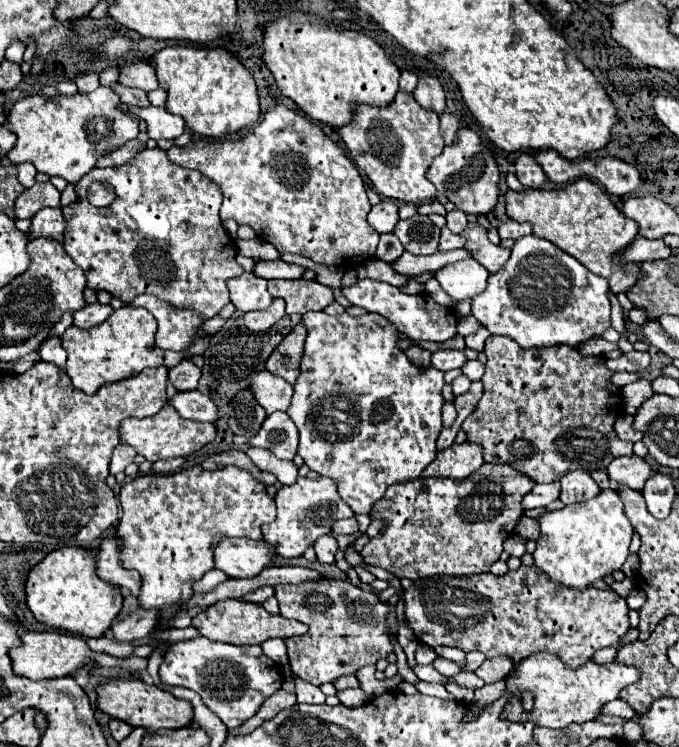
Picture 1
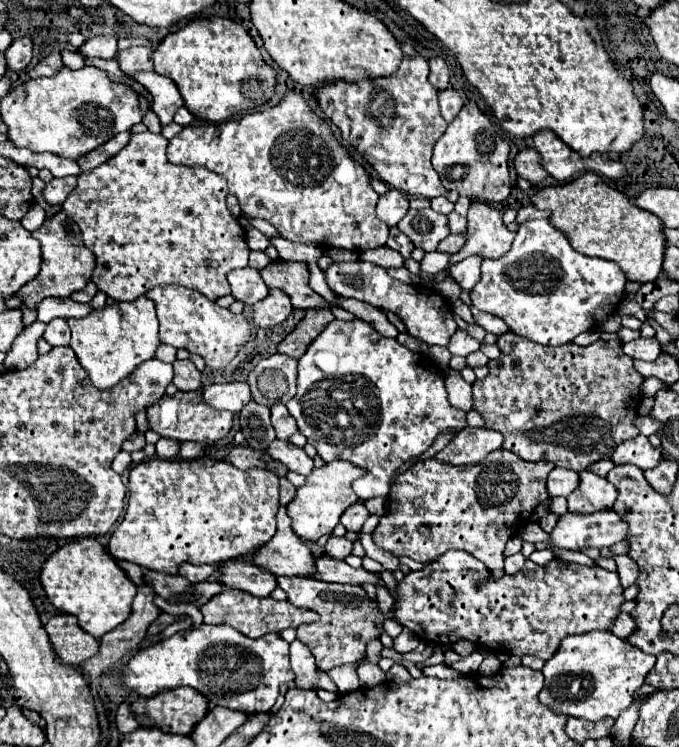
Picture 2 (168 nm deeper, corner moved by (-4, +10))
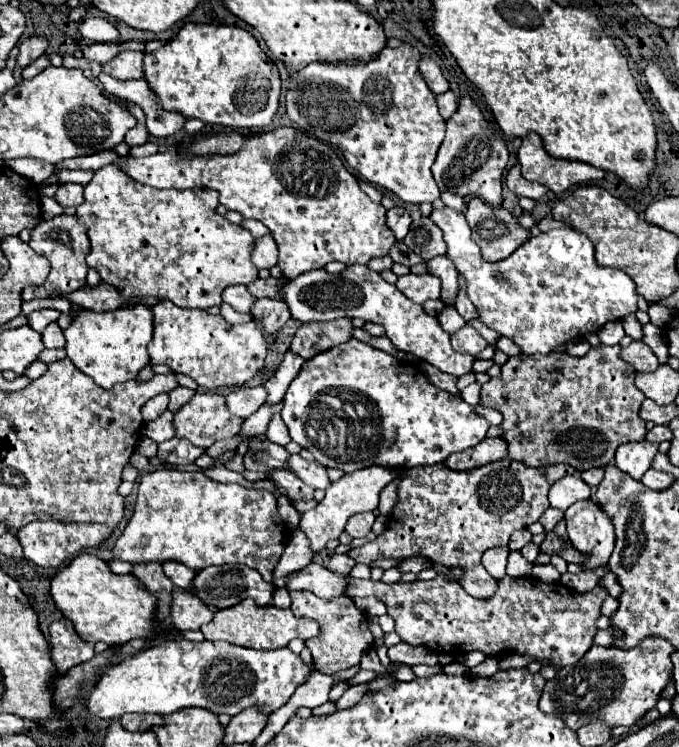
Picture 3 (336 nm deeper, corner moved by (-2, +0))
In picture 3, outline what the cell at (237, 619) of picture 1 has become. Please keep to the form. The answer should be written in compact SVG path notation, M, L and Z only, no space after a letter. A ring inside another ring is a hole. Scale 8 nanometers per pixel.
M245 599L235 607L217 611L213 621L201 627L201 631L209 641L229 641L233 645L251 647L251 649L279 649L279 647L287 647L291 639L307 641L311 637L317 637L319 623L307 617L295 617L291 609L279 609L273 605L257 607L251 599Z

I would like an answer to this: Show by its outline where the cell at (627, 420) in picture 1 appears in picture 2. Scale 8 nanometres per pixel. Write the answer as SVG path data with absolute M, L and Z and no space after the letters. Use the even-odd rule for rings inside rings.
M637 415L637 417L635 417L635 423L637 423L639 433L641 433L641 435L645 435L645 437L653 435L653 433L659 429L659 421L655 421L655 419L651 419L651 417Z

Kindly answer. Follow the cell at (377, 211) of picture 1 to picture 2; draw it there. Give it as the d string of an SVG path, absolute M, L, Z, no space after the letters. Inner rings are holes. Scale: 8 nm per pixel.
M389 189L377 201L377 217L389 227L397 225L407 213L407 209L409 209L409 199L401 191L395 191L395 189Z

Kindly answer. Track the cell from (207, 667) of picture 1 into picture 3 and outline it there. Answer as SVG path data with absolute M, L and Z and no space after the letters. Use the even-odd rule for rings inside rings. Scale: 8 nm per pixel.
M165 641L117 665L109 665L95 683L85 707L99 719L121 719L125 713L169 715L183 707L203 707L217 715L237 715L245 707L257 705L261 711L273 713L289 701L313 671L317 671L313 663L303 663L303 659L287 647L257 651L227 641Z

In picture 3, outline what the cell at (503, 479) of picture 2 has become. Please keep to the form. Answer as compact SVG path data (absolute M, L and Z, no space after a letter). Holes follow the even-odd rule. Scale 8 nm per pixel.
M501 459L471 471L451 471L449 467L433 465L433 467L413 467L407 469L401 475L401 481L397 485L397 497L399 501L395 503L387 529L371 543L365 543L363 547L349 549L347 555L355 559L357 563L369 565L371 561L391 557L391 559L409 559L409 557L425 557L433 563L441 563L447 567L459 567L463 569L461 585L463 589L475 597L475 599L487 599L497 591L497 581L485 571L481 565L481 555L499 545L507 545L509 537L517 529L525 529L531 523L539 521L543 511L549 507L547 503L547 491L555 481L575 473L573 467L569 465L549 465L549 467L527 467L525 463L511 461L511 459Z

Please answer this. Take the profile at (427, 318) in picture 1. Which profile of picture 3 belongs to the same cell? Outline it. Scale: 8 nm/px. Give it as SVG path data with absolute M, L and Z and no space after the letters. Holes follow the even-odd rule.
M351 265L345 273L333 275L325 269L307 271L285 285L279 287L281 299L289 305L291 317L309 323L309 321L333 321L341 317L363 319L367 323L379 323L385 327L387 337L395 345L395 349L403 353L411 353L443 373L461 377L473 369L473 355L453 351L449 343L449 333L441 329L437 317L427 315L421 305L407 299L395 285L389 285L377 271L371 271L365 265Z

